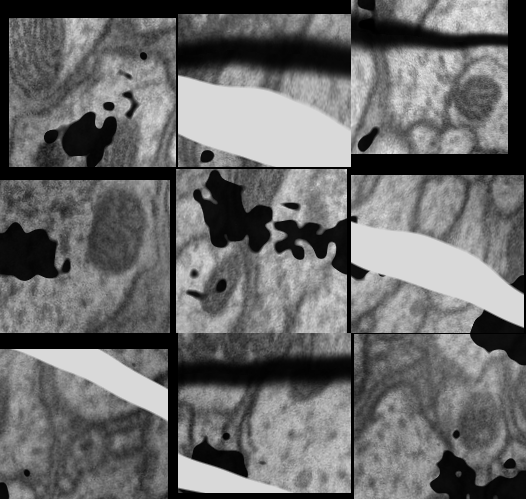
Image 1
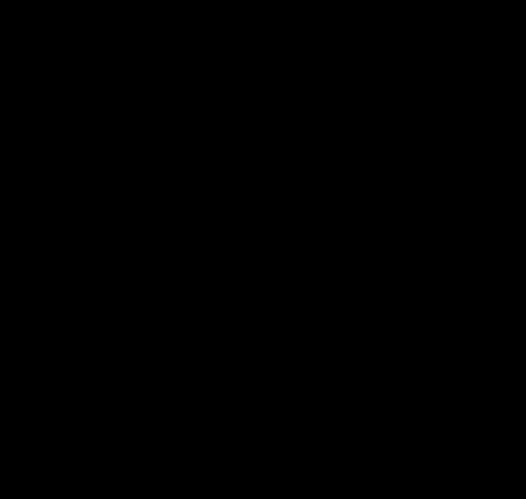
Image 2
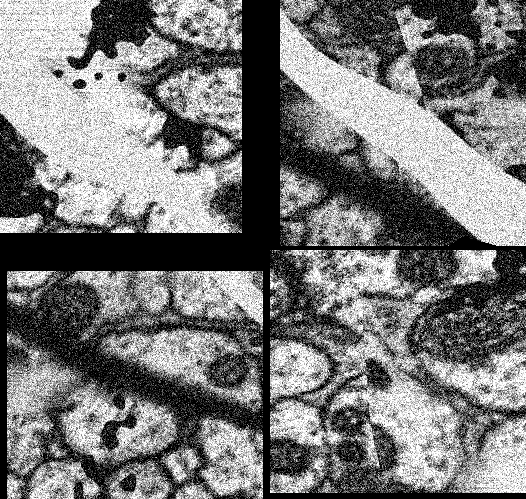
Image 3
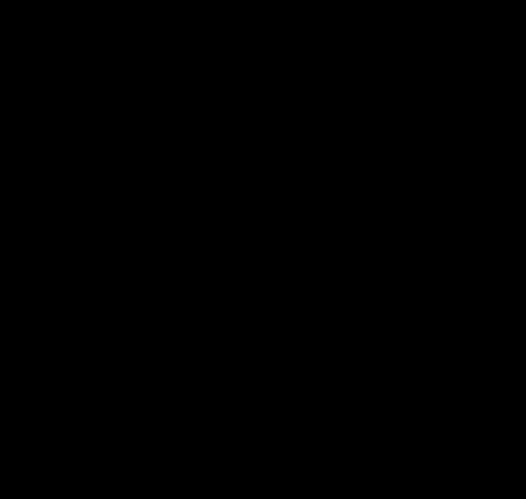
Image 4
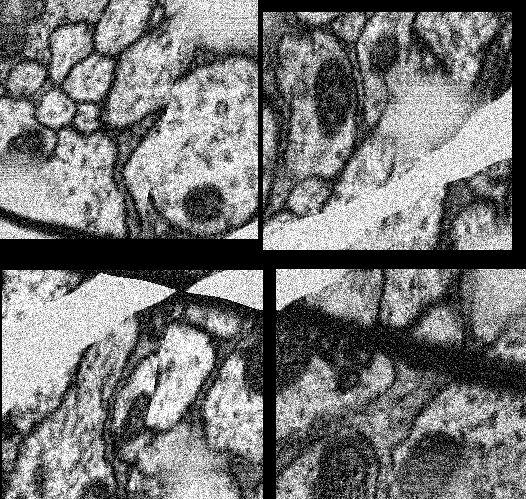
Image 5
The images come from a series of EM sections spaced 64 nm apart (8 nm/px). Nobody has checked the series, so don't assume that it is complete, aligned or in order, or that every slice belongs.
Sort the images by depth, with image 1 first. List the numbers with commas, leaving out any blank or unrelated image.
1, 5, 3

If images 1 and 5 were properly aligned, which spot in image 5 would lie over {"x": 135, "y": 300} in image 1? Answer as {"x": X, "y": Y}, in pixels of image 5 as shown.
{"x": 413, "y": 409}

